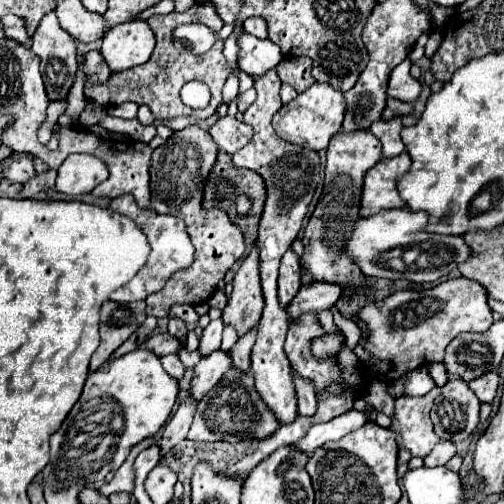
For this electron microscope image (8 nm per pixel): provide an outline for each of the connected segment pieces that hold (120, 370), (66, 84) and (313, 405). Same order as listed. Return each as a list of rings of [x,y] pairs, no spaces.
[[[135,349],[103,365],[101,369],[89,373],[79,403],[85,403],[93,397],[113,397],[113,401],[121,405],[121,419],[123,419],[123,429],[121,433],[117,433],[117,445],[113,445],[113,453],[105,457],[105,465],[101,465],[97,473],[93,473],[93,483],[101,481],[109,471],[117,471],[133,445],[137,445],[147,437],[153,437],[161,429],[161,425],[167,421],[177,401],[177,395],[179,395],[179,381],[173,379],[163,369],[161,357],[157,357],[151,349]]]
[[[49,11],[41,19],[41,23],[33,35],[31,49],[41,57],[41,73],[43,73],[43,83],[45,83],[45,91],[47,91],[49,101],[63,101],[75,81],[77,47],[75,47],[75,39],[67,31],[61,29],[55,11]]]
[[[293,373],[293,383],[296,395],[299,397],[299,415],[313,416],[318,405],[313,383],[297,373]]]

